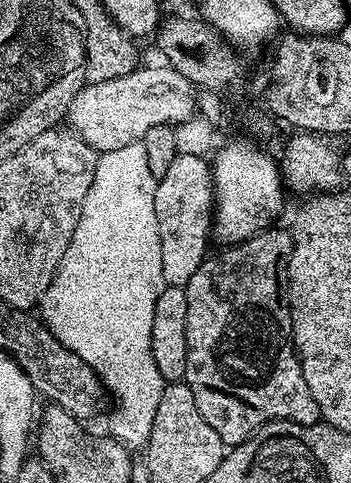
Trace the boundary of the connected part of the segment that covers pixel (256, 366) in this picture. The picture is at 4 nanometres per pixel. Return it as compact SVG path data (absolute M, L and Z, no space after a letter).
M273 226L265 232L251 236L240 244L225 247L224 252L209 255L194 270L194 278L184 285L186 294L186 374L183 383L190 386L190 394L194 394L194 402L198 406L198 414L210 422L210 426L222 438L225 446L235 446L243 442L245 438L257 432L263 424L269 424L271 420L289 420L295 424L318 424L322 417L318 410L318 402L314 402L314 394L310 394L310 386L306 386L306 378L300 369L300 357L296 355L292 343L292 308L288 305L288 263L292 253L292 234L287 227Z

